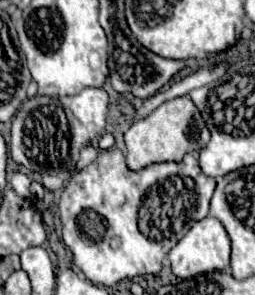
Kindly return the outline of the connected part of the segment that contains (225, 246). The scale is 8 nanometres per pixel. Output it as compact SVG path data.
M204 217L190 227L190 231L178 241L168 257L172 263L172 273L180 279L192 279L194 275L208 271L224 271L230 265L230 237L218 219Z

